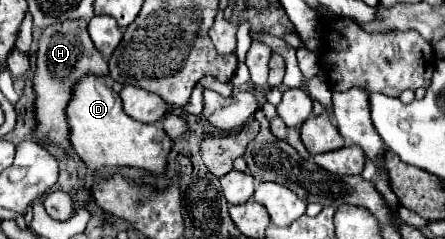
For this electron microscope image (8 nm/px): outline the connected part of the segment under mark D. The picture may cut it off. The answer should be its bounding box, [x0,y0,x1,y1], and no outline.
[66,76,172,174]

